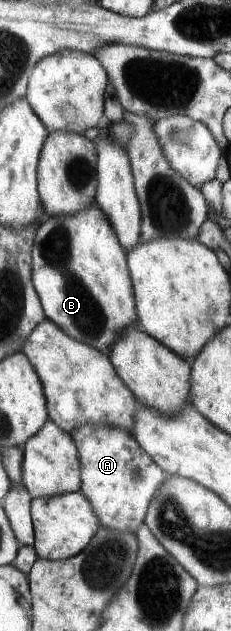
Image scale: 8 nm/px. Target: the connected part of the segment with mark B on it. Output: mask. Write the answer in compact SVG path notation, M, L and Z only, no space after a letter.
M98 203L88 204L82 212L72 216L60 214L42 222L33 244L33 283L41 297L45 317L60 326L70 338L98 348L100 352L108 352L126 326L139 324L126 252Z

